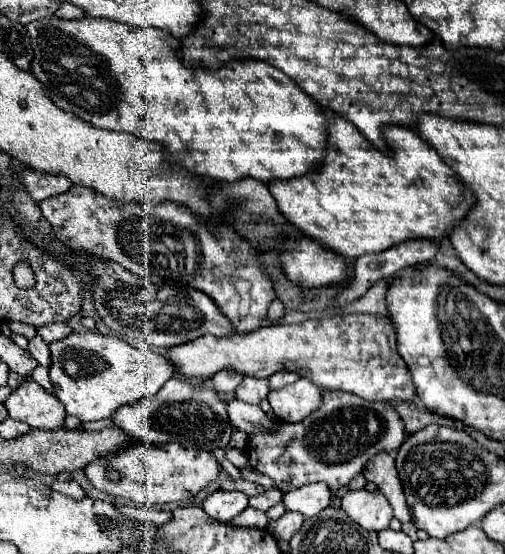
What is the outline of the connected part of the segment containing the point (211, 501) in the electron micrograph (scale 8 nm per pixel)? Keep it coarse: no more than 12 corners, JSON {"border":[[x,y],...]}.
{"border":[[214,491],[202,509],[228,523],[248,507],[240,491]]}

